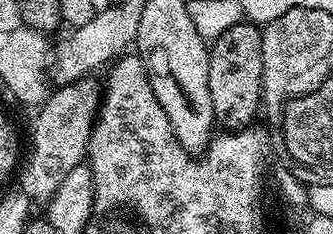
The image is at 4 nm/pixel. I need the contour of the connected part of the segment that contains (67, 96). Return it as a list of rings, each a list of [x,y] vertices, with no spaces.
[[[88,77],[76,81],[73,84],[62,85],[56,88],[42,102],[40,108],[36,110],[37,118],[33,121],[33,150],[29,153],[29,162],[25,165],[25,189],[34,202],[42,201],[48,203],[55,196],[60,184],[63,183],[64,177],[76,165],[82,164],[86,160],[89,151],[89,140],[93,134],[93,127],[97,124],[97,118],[100,112],[101,98],[103,89],[96,78]]]

